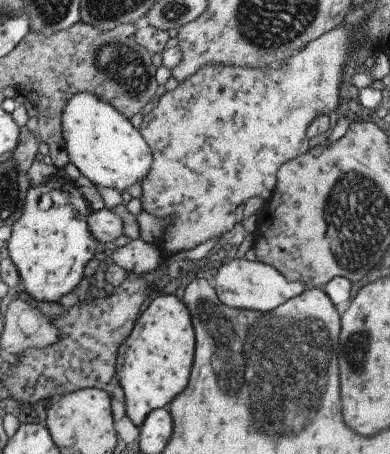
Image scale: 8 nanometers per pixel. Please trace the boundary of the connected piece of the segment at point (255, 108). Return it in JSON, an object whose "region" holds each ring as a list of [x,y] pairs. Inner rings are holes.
{"region":[[[336,26],[327,33],[320,35],[317,39],[307,43],[299,51],[291,54],[287,60],[280,63],[280,66],[271,68],[269,66],[251,67],[251,66],[234,66],[234,65],[219,65],[206,63],[202,65],[193,75],[178,82],[177,86],[171,90],[165,90],[158,98],[158,103],[152,107],[148,113],[142,117],[141,124],[139,125],[138,132],[147,143],[147,147],[151,149],[153,161],[149,171],[138,181],[141,187],[141,195],[138,200],[141,209],[152,215],[158,220],[164,220],[164,226],[160,236],[156,239],[156,243],[148,243],[156,245],[163,255],[162,264],[169,264],[171,259],[168,256],[177,255],[181,251],[189,251],[193,247],[197,247],[199,243],[207,241],[213,237],[221,237],[223,233],[232,228],[234,222],[235,209],[239,203],[244,203],[250,197],[260,195],[264,201],[270,196],[271,190],[274,188],[276,182],[276,173],[279,166],[298,155],[305,154],[308,150],[307,147],[307,134],[306,129],[311,120],[317,113],[323,113],[335,118],[338,112],[343,109],[340,101],[341,96],[338,95],[339,77],[341,66],[344,59],[347,57],[349,49],[355,47],[355,41],[349,41],[350,34],[347,29],[342,29]]]}

